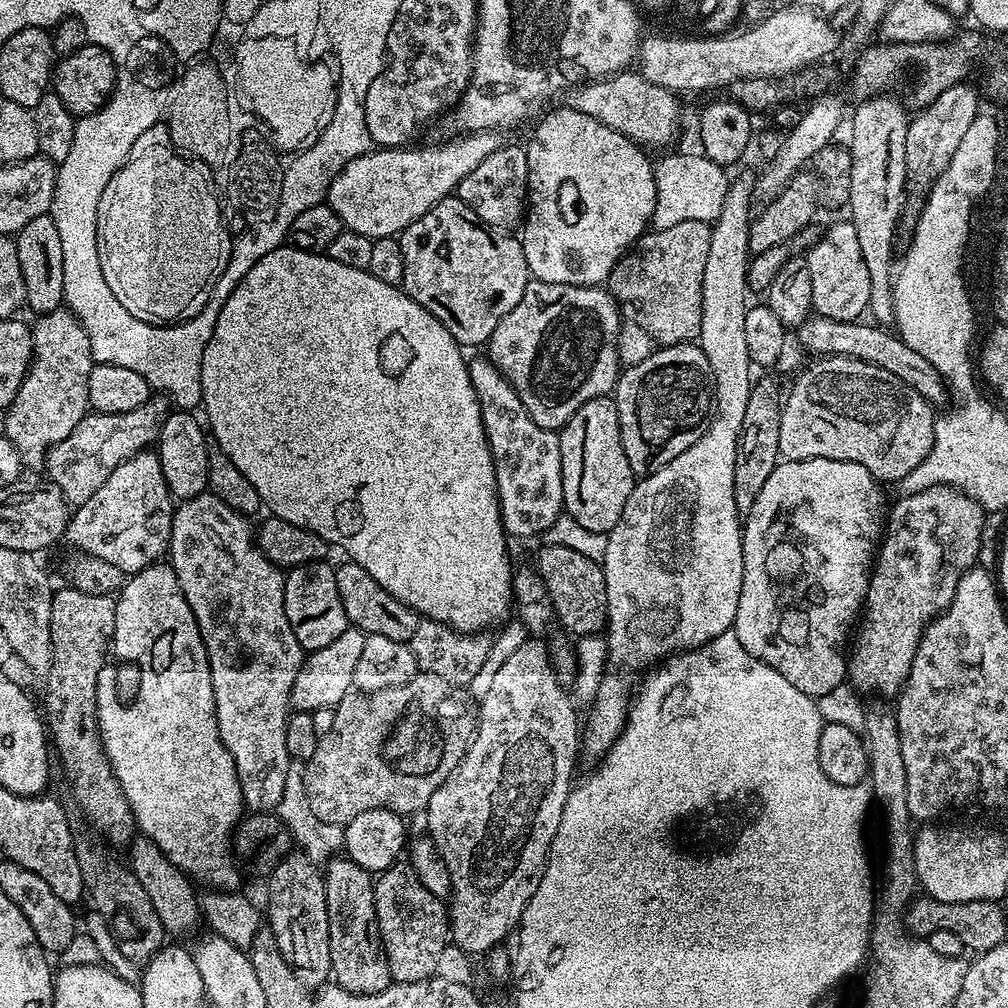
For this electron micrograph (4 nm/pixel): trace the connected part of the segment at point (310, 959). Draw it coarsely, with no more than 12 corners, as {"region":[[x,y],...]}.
{"region":[[289,854],[266,924],[305,989],[332,976],[321,869]]}

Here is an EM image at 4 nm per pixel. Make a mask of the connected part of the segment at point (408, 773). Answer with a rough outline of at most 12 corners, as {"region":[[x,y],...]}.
{"region":[[417,671],[353,690],[304,765],[322,822],[423,813],[477,717]]}

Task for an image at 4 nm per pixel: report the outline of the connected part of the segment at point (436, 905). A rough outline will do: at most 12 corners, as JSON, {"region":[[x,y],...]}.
{"region":[[407,862],[372,889],[393,981],[431,980],[449,905]]}

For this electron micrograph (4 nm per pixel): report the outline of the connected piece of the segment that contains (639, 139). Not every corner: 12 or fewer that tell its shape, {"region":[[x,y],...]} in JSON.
{"region":[[636,70],[571,89],[570,106],[635,144],[668,144],[675,91]]}

